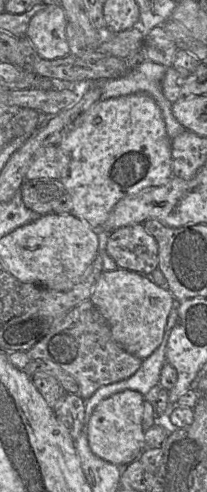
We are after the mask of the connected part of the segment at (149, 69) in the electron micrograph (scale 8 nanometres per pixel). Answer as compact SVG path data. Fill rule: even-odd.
M145 60L126 75L103 81L101 85L102 99L110 99L130 94L144 93L152 97L160 107L165 121L167 135L172 140L185 128L172 113L172 104L163 94L162 81L166 67Z

